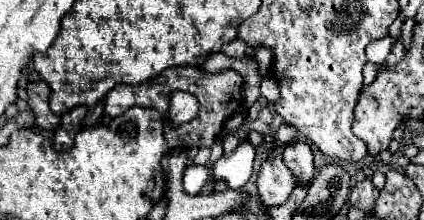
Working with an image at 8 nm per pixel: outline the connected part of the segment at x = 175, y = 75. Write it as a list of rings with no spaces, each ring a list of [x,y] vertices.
[[[186,65],[186,67],[170,67],[164,73],[160,73],[158,77],[142,83],[142,85],[118,85],[114,87],[114,91],[110,91],[106,95],[104,101],[104,111],[110,117],[122,115],[128,109],[132,109],[134,105],[142,105],[148,109],[154,109],[164,117],[168,115],[168,101],[170,101],[170,93],[174,91],[188,91],[192,93],[198,103],[200,103],[200,111],[196,115],[196,119],[184,123],[178,129],[168,129],[166,127],[166,145],[170,149],[184,149],[184,147],[212,147],[214,145],[214,137],[224,129],[226,119],[230,119],[236,111],[238,111],[238,93],[242,89],[242,77],[234,71],[222,71],[222,73],[206,73],[200,67],[194,65]]]

